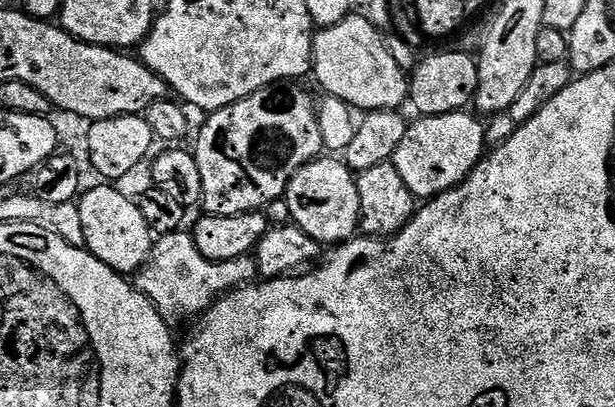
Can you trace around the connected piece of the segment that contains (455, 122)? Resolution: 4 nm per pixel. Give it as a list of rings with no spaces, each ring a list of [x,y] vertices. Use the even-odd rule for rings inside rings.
[[[463,111],[435,117],[419,116],[410,121],[400,147],[396,147],[392,164],[416,199],[439,197],[456,188],[483,160],[487,152],[486,129],[477,119],[473,112]]]

